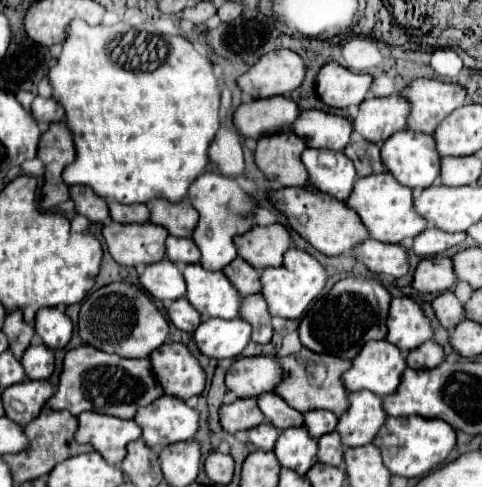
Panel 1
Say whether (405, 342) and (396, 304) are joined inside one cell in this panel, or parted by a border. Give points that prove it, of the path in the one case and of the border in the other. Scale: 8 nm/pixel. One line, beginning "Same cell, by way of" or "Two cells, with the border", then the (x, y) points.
Same cell, by way of (405, 341)

